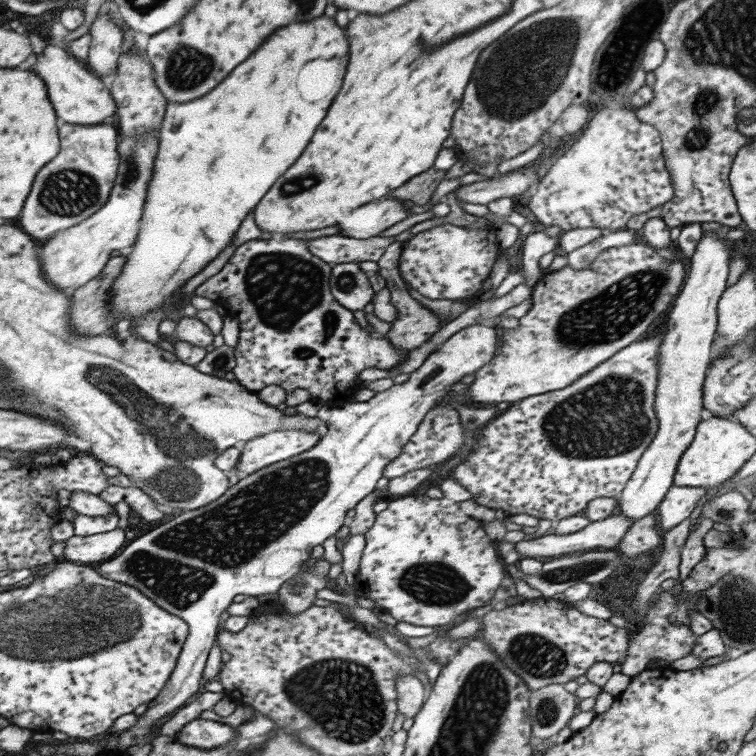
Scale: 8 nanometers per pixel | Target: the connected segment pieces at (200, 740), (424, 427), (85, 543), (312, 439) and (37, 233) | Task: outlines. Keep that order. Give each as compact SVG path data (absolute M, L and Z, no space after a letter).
M200 717L183 725L180 732L175 735L175 740L179 744L201 751L225 747L235 738L236 732L231 726L213 720L202 720Z
M439 402L424 414L423 420L419 422L415 432L402 446L402 451L399 453L399 456L393 458L393 460L383 468L382 476L390 479L401 476L413 469L431 466L437 467L455 455L464 441L464 425L463 422L461 422L459 412L453 408L452 404Z
M115 528L109 532L80 537L72 535L65 540L62 560L86 565L99 560L107 561L123 548L125 529Z
M291 429L263 433L240 444L240 454L235 469L249 475L269 464L297 456L319 442L319 431Z
M109 121L103 124L93 124L93 126L81 126L81 124L63 124L59 128L59 154L55 160L45 164L33 184L31 192L25 198L23 210L19 212L19 226L23 228L25 234L33 238L51 238L57 231L65 230L87 217L97 212L109 196L113 180L117 174L117 164L119 164L119 155L117 155L117 132Z

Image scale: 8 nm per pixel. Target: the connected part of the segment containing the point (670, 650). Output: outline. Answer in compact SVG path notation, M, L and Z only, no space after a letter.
M665 620L663 622L651 622L643 625L643 628L629 640L625 657L620 662L619 672L625 676L633 677L639 672L645 670L646 665L654 659L663 659L667 662L683 660L693 649L697 636L691 632L689 626L671 626Z

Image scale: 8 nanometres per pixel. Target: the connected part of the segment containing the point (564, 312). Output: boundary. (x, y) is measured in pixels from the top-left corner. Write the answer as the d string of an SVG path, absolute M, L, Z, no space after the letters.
M627 244L625 246L619 246L618 248L604 250L587 268L583 268L583 270L573 270L569 266L565 266L556 272L543 274L530 292L531 308L529 308L529 311L524 316L516 320L517 325L515 325L515 327L503 329L502 337L499 336L499 349L495 349L495 355L493 355L491 360L475 370L474 380L469 386L466 386L467 390L465 389L465 392L463 392L463 396L469 398L469 402L475 402L475 404L494 406L498 402L514 403L527 396L541 395L566 388L569 384L578 380L579 376L585 375L587 371L596 367L597 364L607 360L607 358L614 355L615 352L619 352L620 348L625 348L625 346L631 344L631 342L644 338L647 326L653 322L653 319L665 311L667 305L671 302L671 298L673 299L673 297L675 298L675 296L677 296L679 286L682 285L683 280L683 266L681 262L677 261L677 254L673 254L673 256L671 256L671 262L669 262L667 258L663 258L659 253L653 253L650 246L646 244Z

